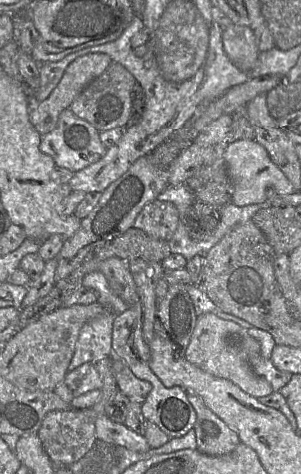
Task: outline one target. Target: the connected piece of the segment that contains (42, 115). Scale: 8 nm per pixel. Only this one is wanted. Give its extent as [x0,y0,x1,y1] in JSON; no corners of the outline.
[29,53,112,134]

